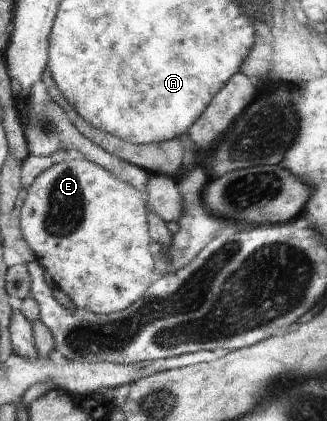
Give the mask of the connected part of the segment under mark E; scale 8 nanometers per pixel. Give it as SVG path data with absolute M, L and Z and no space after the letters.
M83 157L54 163L27 188L19 217L22 236L54 280L53 286L58 286L76 308L108 316L126 310L146 294L155 277L144 198L131 184Z

